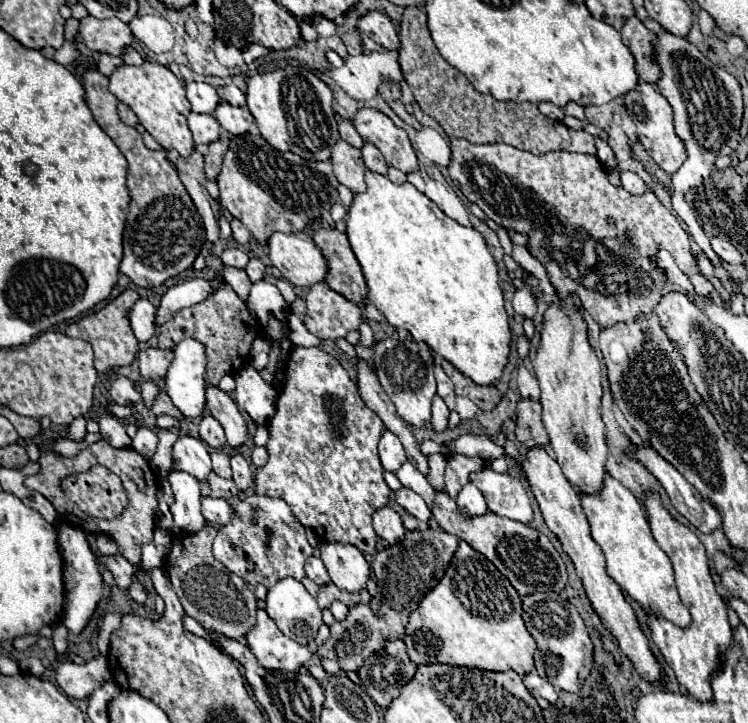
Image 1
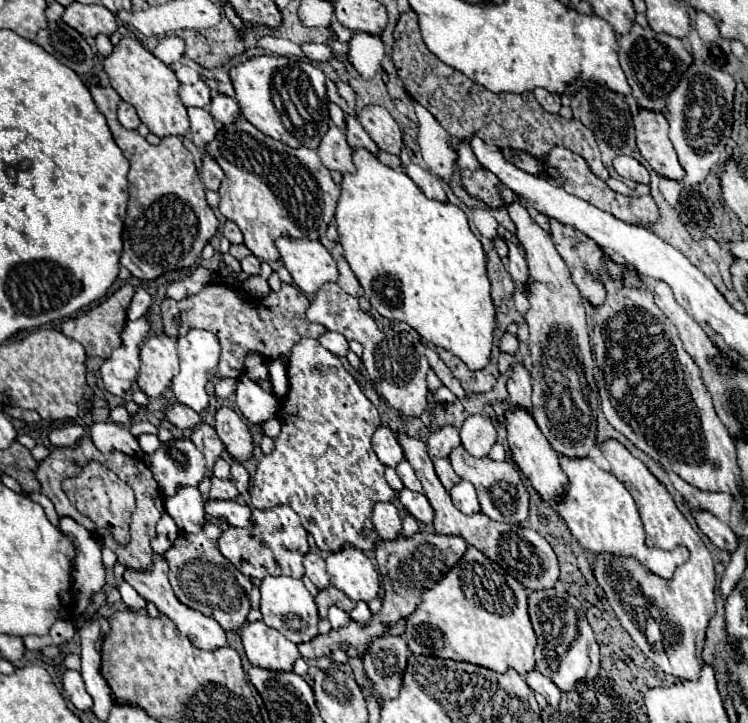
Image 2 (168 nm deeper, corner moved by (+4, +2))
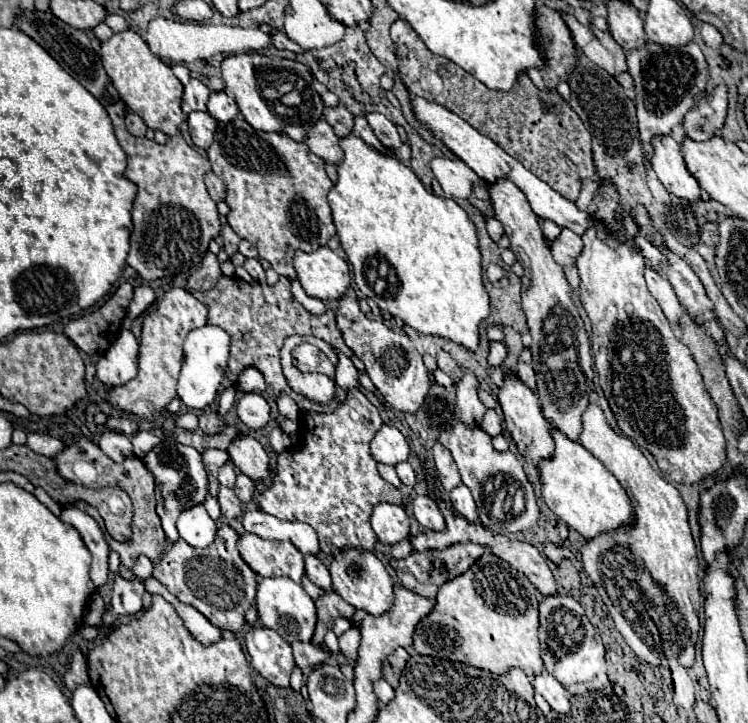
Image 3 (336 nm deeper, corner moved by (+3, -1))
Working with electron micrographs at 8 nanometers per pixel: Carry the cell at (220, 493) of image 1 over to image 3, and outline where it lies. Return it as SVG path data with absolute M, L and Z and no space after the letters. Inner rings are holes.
M219 487L219 505L221 505L221 513L227 517L227 519L233 519L233 517L239 517L241 515L241 501L239 497L235 495L233 489L229 487Z

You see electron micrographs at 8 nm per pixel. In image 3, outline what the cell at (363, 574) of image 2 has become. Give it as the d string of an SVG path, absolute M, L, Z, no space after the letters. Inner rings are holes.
M349 549L333 559L329 565L331 579L333 579L333 589L355 609L363 609L371 615L381 615L391 607L391 595L393 595L393 581L383 567L383 563L371 553L371 551L361 551L361 549Z

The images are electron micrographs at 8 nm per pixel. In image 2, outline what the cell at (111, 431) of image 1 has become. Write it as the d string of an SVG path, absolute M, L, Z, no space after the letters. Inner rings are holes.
M116 422L94 424L90 430L90 438L102 454L108 454L114 450L124 452L128 456L140 456L142 454L138 440L130 434L130 430L122 424L116 424Z

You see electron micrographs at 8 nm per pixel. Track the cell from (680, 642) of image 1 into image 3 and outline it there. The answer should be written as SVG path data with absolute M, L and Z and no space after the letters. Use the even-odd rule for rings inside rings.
M589 405L589 409L583 415L583 433L579 437L579 443L591 451L625 487L633 509L635 509L635 527L613 531L609 535L599 535L597 539L591 539L581 549L581 561L595 583L603 603L607 605L607 611L611 619L615 621L617 631L625 637L629 647L635 651L639 659L643 659L649 665L655 667L669 667L681 665L685 669L693 667L695 663L695 643L699 639L699 607L703 603L701 595L701 567L699 567L699 549L693 541L689 521L687 521L687 507L679 495L679 491L667 483L657 471L651 469L649 461L643 457L643 453L631 443L631 439L617 435L609 423L605 421L603 411L597 405Z

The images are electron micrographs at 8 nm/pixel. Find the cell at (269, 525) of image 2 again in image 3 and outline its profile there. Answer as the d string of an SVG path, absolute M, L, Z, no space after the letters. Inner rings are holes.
M245 533L237 541L243 561L261 577L289 577L301 583L305 575L303 553L291 541L265 541Z

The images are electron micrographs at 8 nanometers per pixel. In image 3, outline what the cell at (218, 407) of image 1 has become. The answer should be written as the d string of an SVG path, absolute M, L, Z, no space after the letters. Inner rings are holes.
M239 433L237 439L231 441L227 449L231 461L235 467L239 467L241 473L245 473L251 479L265 479L269 471L269 457L261 443L245 433Z

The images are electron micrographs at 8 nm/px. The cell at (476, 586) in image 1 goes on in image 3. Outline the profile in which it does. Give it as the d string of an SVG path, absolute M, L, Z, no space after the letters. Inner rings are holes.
M485 551L473 563L473 567L469 567L465 573L439 587L435 597L435 607L415 627L413 649L419 655L467 663L479 669L487 669L495 675L503 675L507 669L519 667L527 673L527 677L535 677L543 671L541 645L537 639L537 629L539 629L537 607L539 607L537 589L529 583L529 579L513 571L513 567L509 567L503 559L497 559L493 553Z

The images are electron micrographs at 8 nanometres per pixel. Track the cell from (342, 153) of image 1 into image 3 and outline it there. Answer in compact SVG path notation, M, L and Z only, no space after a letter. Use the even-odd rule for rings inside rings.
M321 119L321 123L317 123L311 131L309 131L309 137L305 141L309 145L309 149L321 157L325 163L331 163L331 165L339 165L343 161L343 151L341 151L341 141L339 137L335 135L333 127Z

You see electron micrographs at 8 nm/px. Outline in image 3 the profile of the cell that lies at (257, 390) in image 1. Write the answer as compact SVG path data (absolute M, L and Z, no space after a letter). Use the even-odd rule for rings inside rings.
M243 393L237 403L237 415L249 429L261 429L269 423L271 409L263 395L259 393Z

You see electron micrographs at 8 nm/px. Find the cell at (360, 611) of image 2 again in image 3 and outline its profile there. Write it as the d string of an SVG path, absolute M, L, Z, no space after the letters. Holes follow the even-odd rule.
M383 679L373 681L373 693L375 693L379 705L385 705L385 703L389 703L389 701L393 699L393 689L391 689L391 685L389 685L387 681L383 681Z

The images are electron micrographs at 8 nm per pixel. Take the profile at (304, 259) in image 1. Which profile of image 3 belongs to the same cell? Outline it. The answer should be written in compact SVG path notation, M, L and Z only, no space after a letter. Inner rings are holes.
M319 247L311 253L295 251L293 265L309 297L339 299L349 289L349 265L329 247Z

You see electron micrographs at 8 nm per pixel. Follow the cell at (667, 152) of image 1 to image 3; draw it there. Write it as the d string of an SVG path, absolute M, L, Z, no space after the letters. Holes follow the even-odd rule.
M655 135L651 139L651 147L651 169L665 189L681 199L697 201L701 197L701 189L697 179L685 167L681 145L671 135Z

